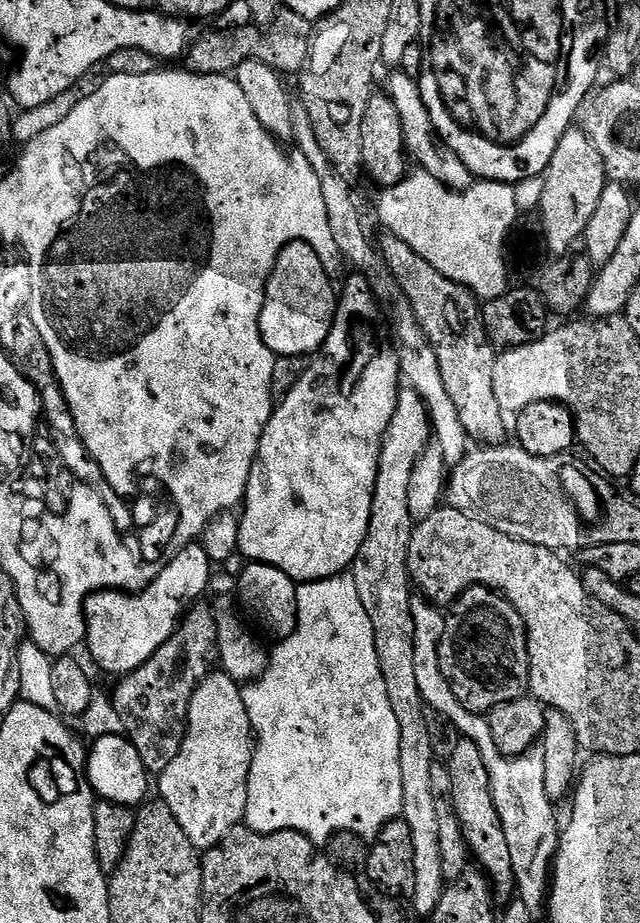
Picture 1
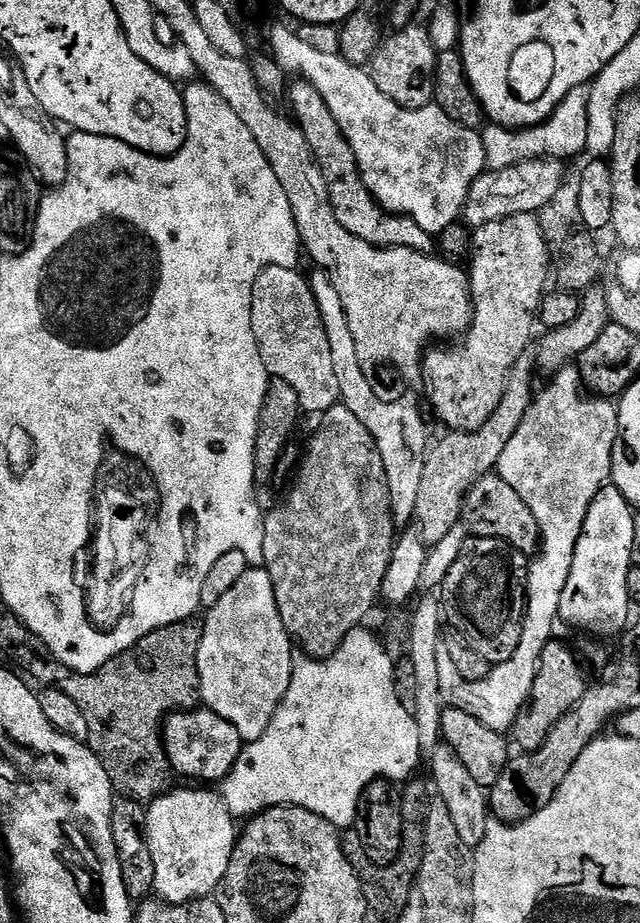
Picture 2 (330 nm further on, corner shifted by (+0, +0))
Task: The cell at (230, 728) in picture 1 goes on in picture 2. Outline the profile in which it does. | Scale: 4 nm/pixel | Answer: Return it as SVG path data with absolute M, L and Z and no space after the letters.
M188 786L192 788L180 788L175 790L169 790L164 795L157 798L157 800L151 801L147 805L146 811L148 817L146 818L146 830L148 831L148 845L150 846L150 854L154 858L154 874L156 875L156 887L154 889L155 895L159 899L163 900L166 904L191 904L194 900L202 900L211 897L215 893L216 889L220 887L222 878L226 874L226 870L230 866L230 858L232 852L236 849L236 842L238 839L238 824L234 817L230 814L230 810L224 805L223 795L217 794L216 796L212 792L207 792L207 787L204 786Z

